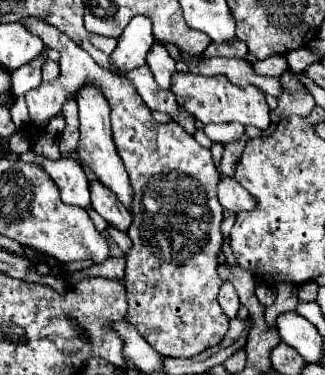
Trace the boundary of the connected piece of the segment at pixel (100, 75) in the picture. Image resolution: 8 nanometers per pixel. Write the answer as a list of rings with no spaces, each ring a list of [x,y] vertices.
[[[27,18],[23,20],[23,24],[27,26],[29,32],[37,34],[47,48],[53,48],[61,54],[59,60],[61,78],[55,82],[41,82],[35,90],[29,90],[25,94],[29,118],[33,124],[37,126],[47,124],[53,116],[61,112],[65,98],[73,96],[85,84],[99,86],[109,100],[113,142],[133,186],[133,206],[131,206],[133,222],[127,230],[127,236],[131,238],[131,250],[125,254],[127,260],[125,286],[129,304],[125,320],[129,320],[139,330],[139,334],[143,334],[143,338],[167,358],[191,358],[207,348],[213,348],[223,340],[225,332],[229,330],[229,318],[217,304],[217,294],[223,284],[223,280],[217,274],[219,266],[217,256],[223,242],[223,234],[219,230],[223,220],[223,208],[219,206],[217,200],[217,182],[221,176],[209,148],[199,146],[193,136],[185,134],[185,130],[177,126],[177,122],[167,122],[167,124],[155,122],[151,110],[145,108],[141,98],[137,98],[133,82],[97,66],[95,60],[85,50],[81,50],[81,46],[77,46],[69,36],[65,36],[55,26],[37,18]]]

